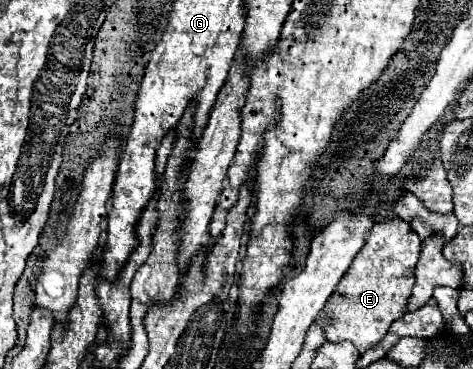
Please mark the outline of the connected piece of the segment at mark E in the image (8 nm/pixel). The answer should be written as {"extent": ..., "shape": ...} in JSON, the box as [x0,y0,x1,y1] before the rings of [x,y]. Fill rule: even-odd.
{"extent":[315,219,421,353],"shape":[[[391,219],[375,223],[369,231],[363,249],[353,259],[347,273],[341,277],[335,293],[327,301],[325,309],[315,317],[327,333],[327,341],[349,341],[359,353],[365,353],[377,345],[391,323],[407,313],[407,299],[415,283],[415,265],[421,252],[420,238],[409,221]],[[323,313],[331,313],[327,319]]]}

